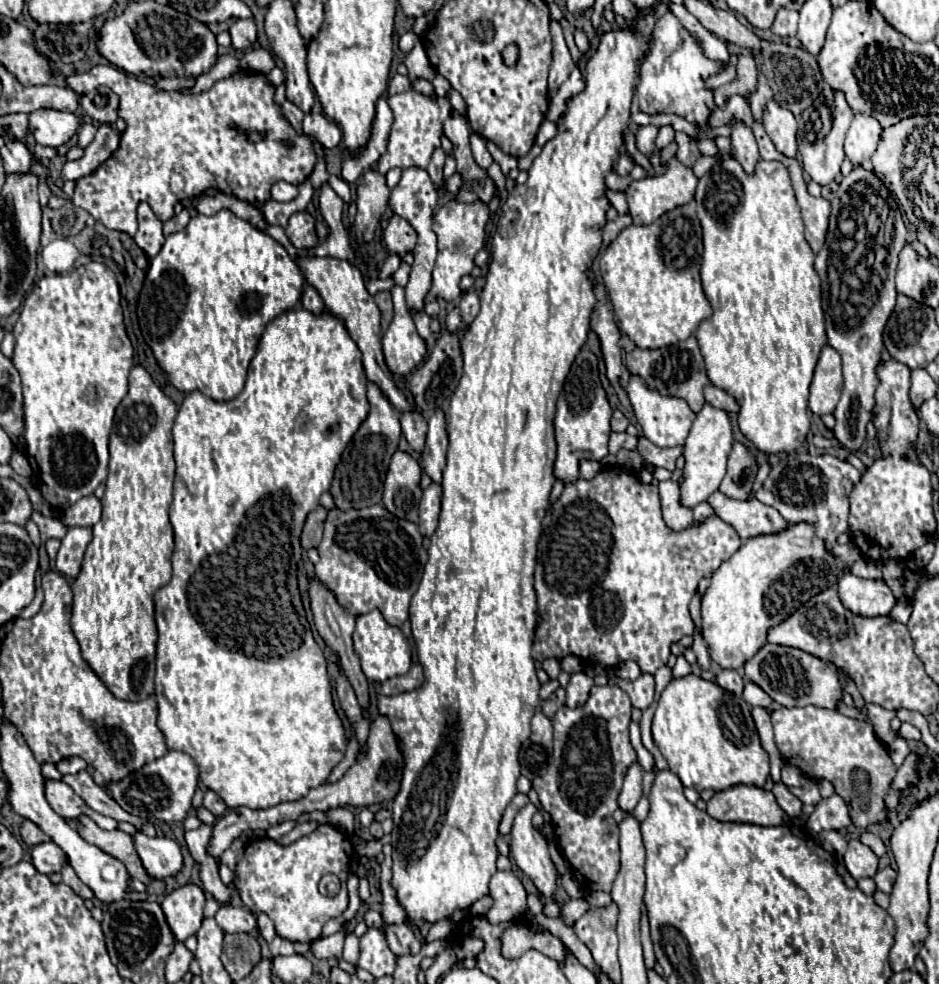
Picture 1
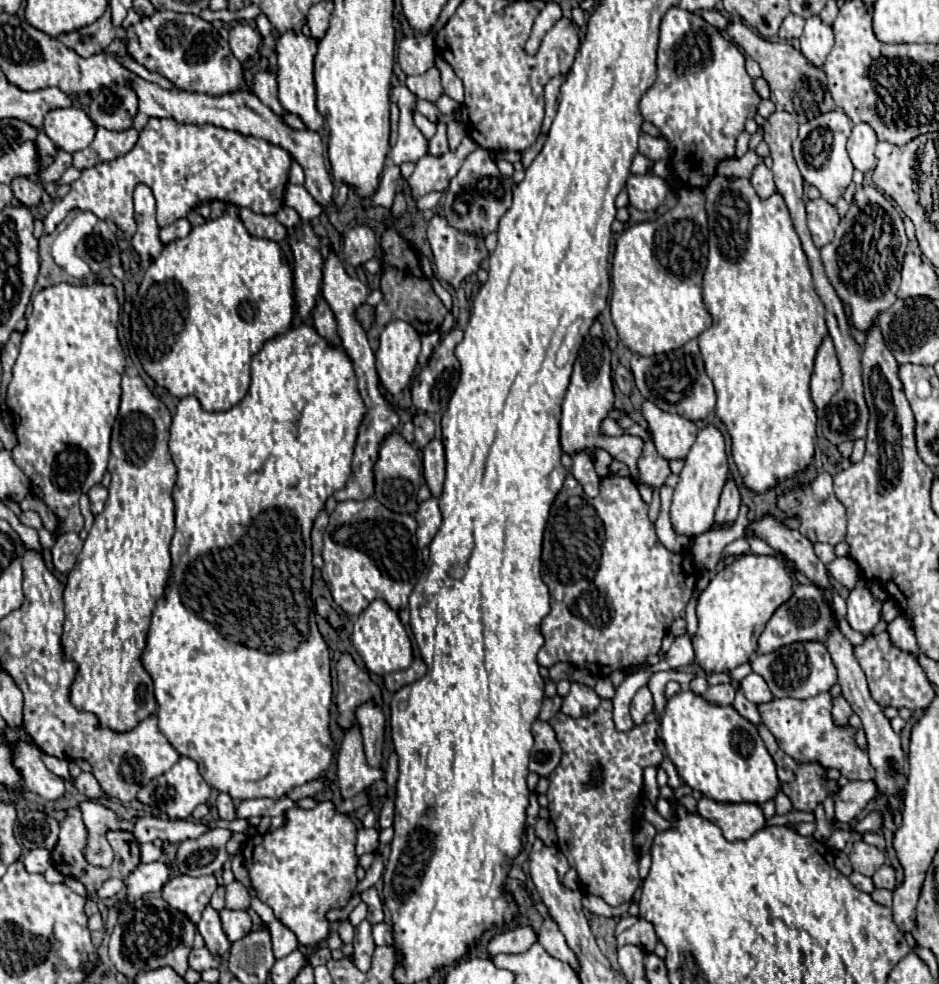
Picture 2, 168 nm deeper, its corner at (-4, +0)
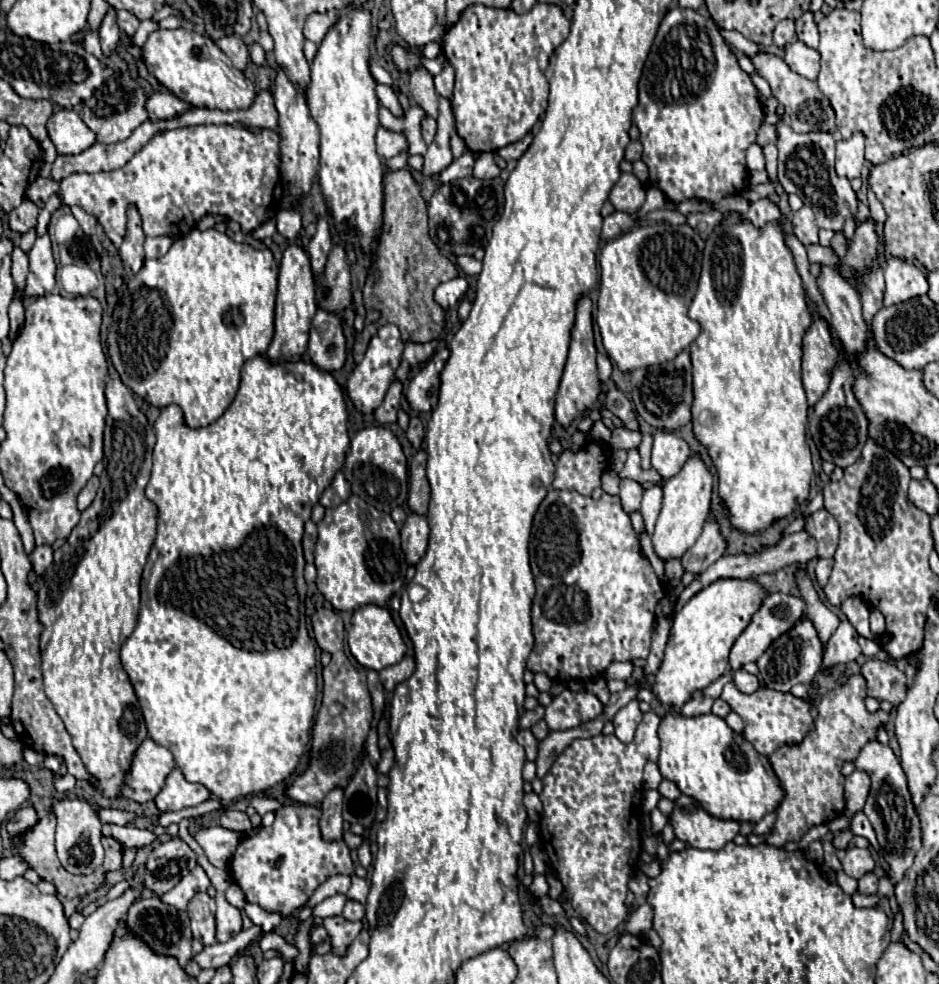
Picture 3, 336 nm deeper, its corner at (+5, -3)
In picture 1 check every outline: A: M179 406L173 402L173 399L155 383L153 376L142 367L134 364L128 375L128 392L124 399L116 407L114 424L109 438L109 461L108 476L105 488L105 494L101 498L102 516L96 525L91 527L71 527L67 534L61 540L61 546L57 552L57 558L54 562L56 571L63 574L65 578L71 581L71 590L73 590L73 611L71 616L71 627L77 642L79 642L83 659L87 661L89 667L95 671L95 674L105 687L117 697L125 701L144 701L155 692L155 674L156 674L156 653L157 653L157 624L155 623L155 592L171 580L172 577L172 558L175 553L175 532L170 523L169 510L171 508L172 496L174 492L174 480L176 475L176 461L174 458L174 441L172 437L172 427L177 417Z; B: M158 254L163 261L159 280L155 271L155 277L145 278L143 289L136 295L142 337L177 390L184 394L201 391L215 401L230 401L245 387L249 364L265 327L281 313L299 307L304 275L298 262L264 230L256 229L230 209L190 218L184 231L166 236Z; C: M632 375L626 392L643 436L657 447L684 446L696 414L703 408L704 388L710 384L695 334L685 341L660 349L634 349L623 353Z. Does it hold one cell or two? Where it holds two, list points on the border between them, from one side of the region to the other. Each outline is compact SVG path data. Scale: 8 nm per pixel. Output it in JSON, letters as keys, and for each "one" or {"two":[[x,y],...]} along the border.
{"A":{"two":[[92,528],[92,539],[84,551],[82,566],[72,581]]},"B":"one","C":{"two":[[632,374],[638,374],[651,387],[663,394],[680,396],[696,413]]}}

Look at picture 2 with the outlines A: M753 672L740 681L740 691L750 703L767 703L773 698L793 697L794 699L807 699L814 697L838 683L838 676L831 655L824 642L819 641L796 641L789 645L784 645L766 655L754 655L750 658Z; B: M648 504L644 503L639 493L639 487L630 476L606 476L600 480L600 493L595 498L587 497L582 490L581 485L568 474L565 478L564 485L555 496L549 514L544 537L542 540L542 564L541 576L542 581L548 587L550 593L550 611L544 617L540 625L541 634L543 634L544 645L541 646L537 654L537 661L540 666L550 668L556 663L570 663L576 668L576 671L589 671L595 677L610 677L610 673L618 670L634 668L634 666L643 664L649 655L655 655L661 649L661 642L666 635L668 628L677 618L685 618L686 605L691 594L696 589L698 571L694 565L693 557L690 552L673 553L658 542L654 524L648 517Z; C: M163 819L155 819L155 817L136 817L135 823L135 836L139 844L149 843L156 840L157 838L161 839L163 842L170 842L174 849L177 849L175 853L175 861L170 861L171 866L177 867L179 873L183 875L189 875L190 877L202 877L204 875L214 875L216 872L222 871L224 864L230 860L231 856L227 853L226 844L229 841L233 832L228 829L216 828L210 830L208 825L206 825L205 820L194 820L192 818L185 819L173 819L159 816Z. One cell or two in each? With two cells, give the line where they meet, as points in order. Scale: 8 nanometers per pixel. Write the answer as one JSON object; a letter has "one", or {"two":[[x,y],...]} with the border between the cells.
{"A":{"two":[[753,672],[756,672],[764,680],[774,697]]},"B":"one","C":{"two":[[210,830],[198,836],[187,838],[174,846]]}}

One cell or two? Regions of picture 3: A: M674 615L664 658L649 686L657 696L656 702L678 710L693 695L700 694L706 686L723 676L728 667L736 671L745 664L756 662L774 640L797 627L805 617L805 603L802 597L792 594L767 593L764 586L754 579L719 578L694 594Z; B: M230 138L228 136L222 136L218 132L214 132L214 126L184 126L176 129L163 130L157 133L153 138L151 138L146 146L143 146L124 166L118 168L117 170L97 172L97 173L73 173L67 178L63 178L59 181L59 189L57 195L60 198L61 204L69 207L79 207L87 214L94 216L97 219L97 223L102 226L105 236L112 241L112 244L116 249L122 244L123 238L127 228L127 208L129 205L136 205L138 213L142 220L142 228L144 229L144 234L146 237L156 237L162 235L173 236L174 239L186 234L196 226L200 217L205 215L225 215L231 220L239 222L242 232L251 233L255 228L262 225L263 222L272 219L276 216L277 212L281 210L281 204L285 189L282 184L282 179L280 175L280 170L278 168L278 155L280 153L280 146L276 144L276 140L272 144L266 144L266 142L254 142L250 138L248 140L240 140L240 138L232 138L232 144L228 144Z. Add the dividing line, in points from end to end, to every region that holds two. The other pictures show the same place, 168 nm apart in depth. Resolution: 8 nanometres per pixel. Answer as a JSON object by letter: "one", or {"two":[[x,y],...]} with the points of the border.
{"A":{"two":[[767,593],[751,620],[731,645],[728,655],[729,666]]},"B":"one"}

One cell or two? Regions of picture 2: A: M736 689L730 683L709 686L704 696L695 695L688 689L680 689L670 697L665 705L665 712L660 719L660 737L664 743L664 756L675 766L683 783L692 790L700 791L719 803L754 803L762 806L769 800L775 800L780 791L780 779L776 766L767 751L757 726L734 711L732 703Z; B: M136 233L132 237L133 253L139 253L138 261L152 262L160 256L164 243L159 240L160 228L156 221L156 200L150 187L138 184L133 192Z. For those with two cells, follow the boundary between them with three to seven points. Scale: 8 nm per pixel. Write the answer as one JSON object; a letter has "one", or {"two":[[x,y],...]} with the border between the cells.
{"A":{"two":[[704,696],[707,701],[713,704],[731,705]]},"B":"one"}

